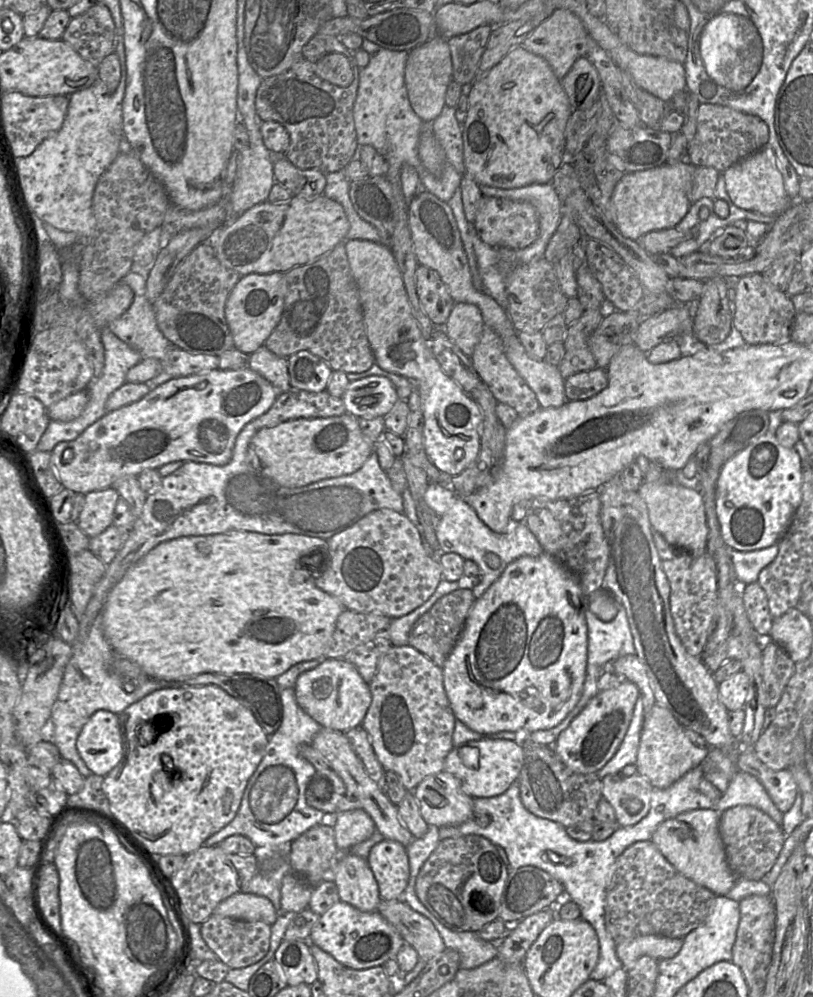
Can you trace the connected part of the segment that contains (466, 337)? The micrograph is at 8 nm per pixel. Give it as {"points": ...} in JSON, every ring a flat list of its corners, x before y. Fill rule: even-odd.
{"points":[[455,303,442,327,449,339,467,356,471,356,483,331,484,321,478,307,470,303]]}

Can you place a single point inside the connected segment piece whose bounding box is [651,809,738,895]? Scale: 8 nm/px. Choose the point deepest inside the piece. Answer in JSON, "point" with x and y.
{"point":[691,842]}

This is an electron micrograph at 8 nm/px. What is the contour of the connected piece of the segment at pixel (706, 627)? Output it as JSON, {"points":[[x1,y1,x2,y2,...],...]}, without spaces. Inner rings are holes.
{"points":[[654,531,653,541,660,558,661,567,670,586,670,612,674,627,686,652,695,657,702,655,717,606,717,567,709,553,693,556,689,552,670,545]]}

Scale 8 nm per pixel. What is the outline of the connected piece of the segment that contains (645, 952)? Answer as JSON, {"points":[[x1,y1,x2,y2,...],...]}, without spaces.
{"points":[[643,935,616,943,616,955,622,967,628,971,642,956,657,960,674,957,683,945,683,938,671,938,663,935]]}

